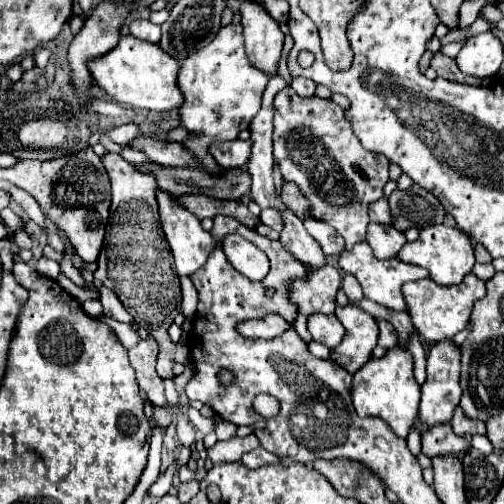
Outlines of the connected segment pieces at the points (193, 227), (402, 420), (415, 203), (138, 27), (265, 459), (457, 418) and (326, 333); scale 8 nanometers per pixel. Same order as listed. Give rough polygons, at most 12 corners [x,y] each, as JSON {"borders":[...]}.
{"borders":[[[156,190],[178,276],[192,276],[216,248],[200,218]],[[390,348],[352,380],[360,418],[404,438],[420,386],[408,350]],[[422,186],[388,198],[400,232],[444,222],[444,208]],[[134,20],[130,34],[148,42],[160,40],[160,26]],[[264,448],[244,454],[246,468],[276,464],[280,458]],[[460,406],[450,424],[458,436],[486,434],[484,422],[468,418]],[[312,314],[308,332],[328,348],[344,338],[344,326],[336,314]]]}

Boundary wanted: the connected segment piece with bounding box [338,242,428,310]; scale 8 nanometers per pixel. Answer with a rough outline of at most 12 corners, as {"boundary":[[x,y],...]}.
{"boundary":[[366,242],[338,254],[366,298],[406,310],[404,282],[428,270],[398,258],[378,260]]}

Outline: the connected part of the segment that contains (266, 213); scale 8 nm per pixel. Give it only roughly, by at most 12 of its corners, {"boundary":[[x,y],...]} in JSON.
{"boundary":[[274,208],[260,212],[260,222],[280,232],[282,218]]}

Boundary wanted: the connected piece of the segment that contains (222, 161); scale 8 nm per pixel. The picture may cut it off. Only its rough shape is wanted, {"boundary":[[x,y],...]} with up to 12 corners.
{"boundary":[[250,140],[222,142],[210,148],[222,168],[248,162]]}

